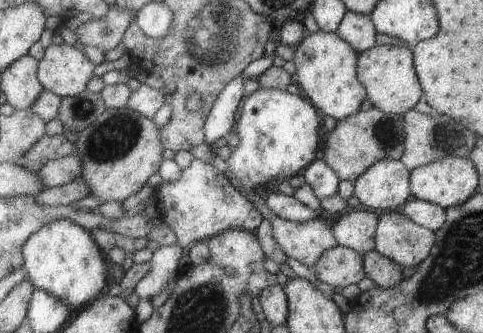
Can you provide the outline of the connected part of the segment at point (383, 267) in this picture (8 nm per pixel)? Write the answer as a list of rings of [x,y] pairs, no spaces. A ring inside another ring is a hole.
[[[376,251],[363,253],[361,262],[366,278],[373,281],[377,287],[390,288],[396,286],[403,278],[401,276],[402,268]]]

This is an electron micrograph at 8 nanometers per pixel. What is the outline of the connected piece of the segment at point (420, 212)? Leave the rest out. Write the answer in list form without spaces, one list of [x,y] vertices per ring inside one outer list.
[[[409,200],[405,202],[399,212],[410,222],[423,226],[425,229],[431,230],[435,233],[446,220],[445,209],[437,204],[432,204],[423,200]]]

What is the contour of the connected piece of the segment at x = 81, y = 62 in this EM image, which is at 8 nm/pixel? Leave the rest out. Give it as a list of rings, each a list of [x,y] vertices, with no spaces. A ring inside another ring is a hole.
[[[50,45],[38,62],[37,80],[43,89],[59,97],[71,97],[86,90],[94,65],[73,46]]]

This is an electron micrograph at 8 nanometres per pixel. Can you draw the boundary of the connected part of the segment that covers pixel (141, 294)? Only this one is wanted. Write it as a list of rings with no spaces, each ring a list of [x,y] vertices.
[[[176,243],[157,246],[149,260],[149,272],[141,278],[134,288],[139,299],[150,299],[165,288],[169,278],[175,276],[179,268],[179,259],[184,251]]]

